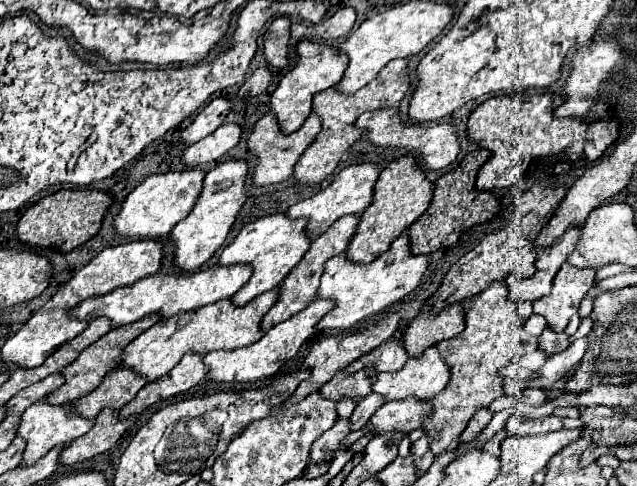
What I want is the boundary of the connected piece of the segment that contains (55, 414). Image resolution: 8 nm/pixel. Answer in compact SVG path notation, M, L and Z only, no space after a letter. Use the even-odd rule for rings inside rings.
M38 401L38 403L30 405L22 413L20 425L18 425L18 431L16 431L16 437L22 437L26 441L26 449L24 449L24 455L22 455L22 463L18 467L26 467L26 465L38 461L42 455L46 455L56 445L68 445L70 441L82 437L92 425L94 425L94 421L82 419L78 415L72 415L72 403L54 407L54 405L48 405L44 401Z

